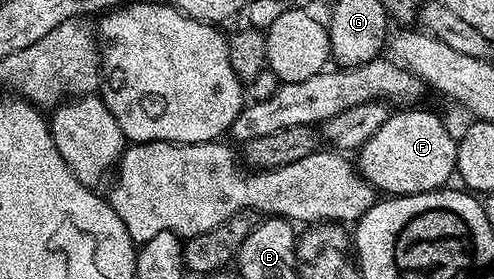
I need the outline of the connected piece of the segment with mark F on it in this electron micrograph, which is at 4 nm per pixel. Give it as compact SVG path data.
M415 109L394 111L356 153L357 171L378 193L414 196L420 192L438 191L452 181L449 179L454 179L458 141L439 119Z

